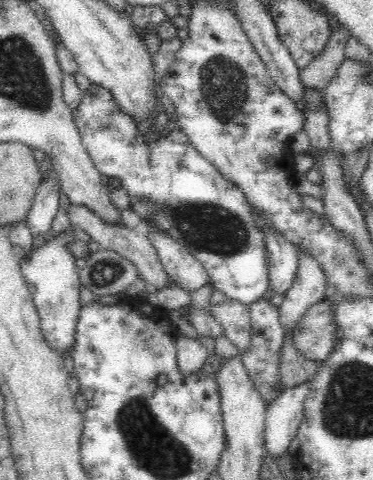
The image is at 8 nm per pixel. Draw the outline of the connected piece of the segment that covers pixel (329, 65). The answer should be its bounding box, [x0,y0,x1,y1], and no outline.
[299,22,351,90]

